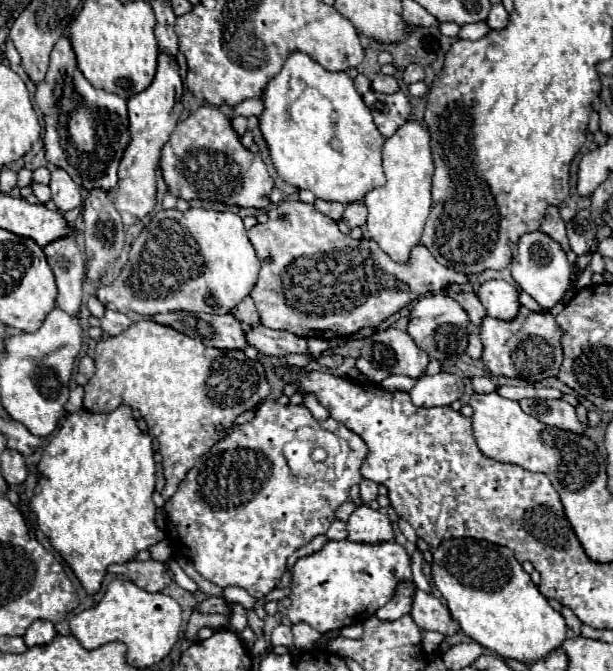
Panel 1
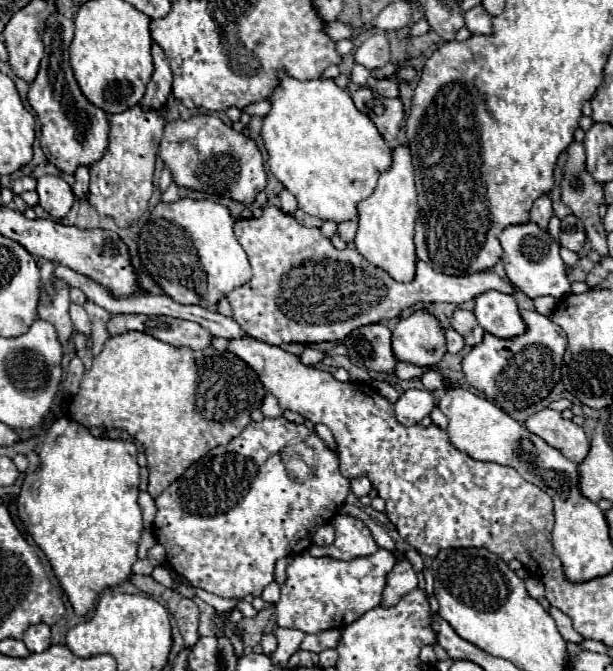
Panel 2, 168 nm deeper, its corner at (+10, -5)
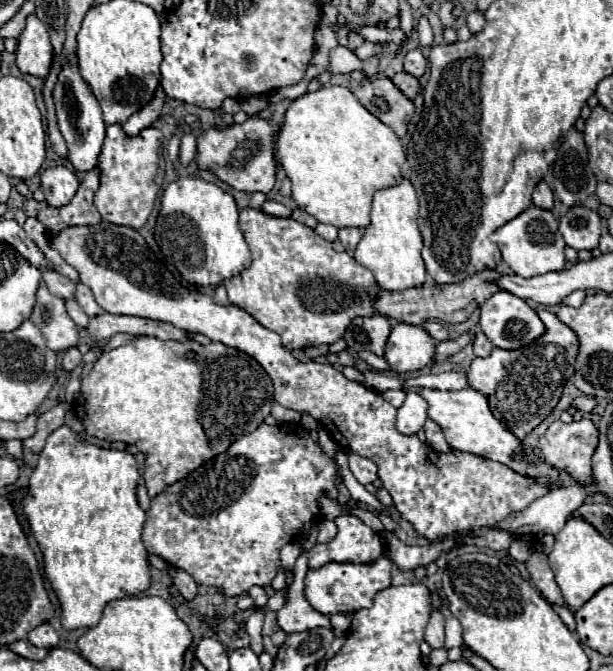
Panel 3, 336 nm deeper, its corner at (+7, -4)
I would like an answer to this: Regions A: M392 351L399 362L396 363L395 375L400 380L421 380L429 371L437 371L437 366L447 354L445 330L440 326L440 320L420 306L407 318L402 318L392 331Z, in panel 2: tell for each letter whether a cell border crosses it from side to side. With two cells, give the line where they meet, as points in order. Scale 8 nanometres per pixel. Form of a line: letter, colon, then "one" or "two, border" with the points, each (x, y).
A: two, border (399, 361), (409, 361), (421, 366), (436, 367)

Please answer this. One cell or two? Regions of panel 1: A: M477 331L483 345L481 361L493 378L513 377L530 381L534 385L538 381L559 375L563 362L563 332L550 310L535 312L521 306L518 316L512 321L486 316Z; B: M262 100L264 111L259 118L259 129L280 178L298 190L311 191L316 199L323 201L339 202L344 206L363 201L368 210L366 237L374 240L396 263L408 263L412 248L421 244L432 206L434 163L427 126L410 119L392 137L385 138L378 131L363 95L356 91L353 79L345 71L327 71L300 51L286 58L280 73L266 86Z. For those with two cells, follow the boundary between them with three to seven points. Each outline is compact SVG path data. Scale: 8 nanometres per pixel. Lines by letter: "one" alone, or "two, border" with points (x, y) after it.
A: one
B: two, border (385, 138), (381, 148), (381, 159), (386, 180), (383, 185), (372, 188), (363, 200)

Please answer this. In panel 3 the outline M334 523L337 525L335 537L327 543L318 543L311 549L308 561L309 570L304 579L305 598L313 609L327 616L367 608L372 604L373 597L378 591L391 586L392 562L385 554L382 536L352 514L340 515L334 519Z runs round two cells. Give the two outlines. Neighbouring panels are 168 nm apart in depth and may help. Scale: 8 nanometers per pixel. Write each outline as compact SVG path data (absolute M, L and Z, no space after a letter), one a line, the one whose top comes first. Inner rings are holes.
M352 514L334 519L337 533L331 541L318 543L309 553L309 570L327 563L374 563L385 553L382 536Z
M384 553L377 561L369 564L327 563L315 570L307 570L304 579L304 594L313 609L331 616L335 613L354 612L372 604L378 591L391 586L391 565L389 556Z

